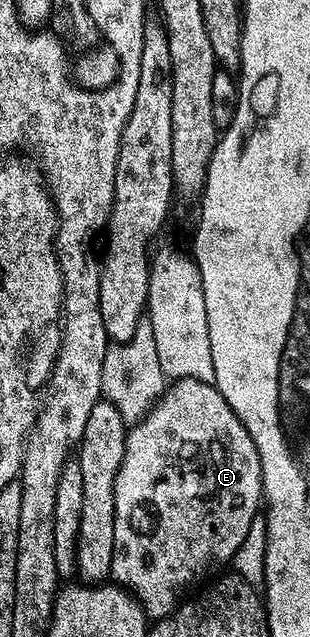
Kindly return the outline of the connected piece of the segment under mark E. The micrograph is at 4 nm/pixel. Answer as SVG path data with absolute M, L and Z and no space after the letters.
M177 380L169 383L146 418L131 425L126 454L114 480L114 562L111 579L129 591L144 608L145 616L169 616L188 592L215 564L227 565L242 546L250 522L262 508L262 462L254 438L230 410L215 383Z

